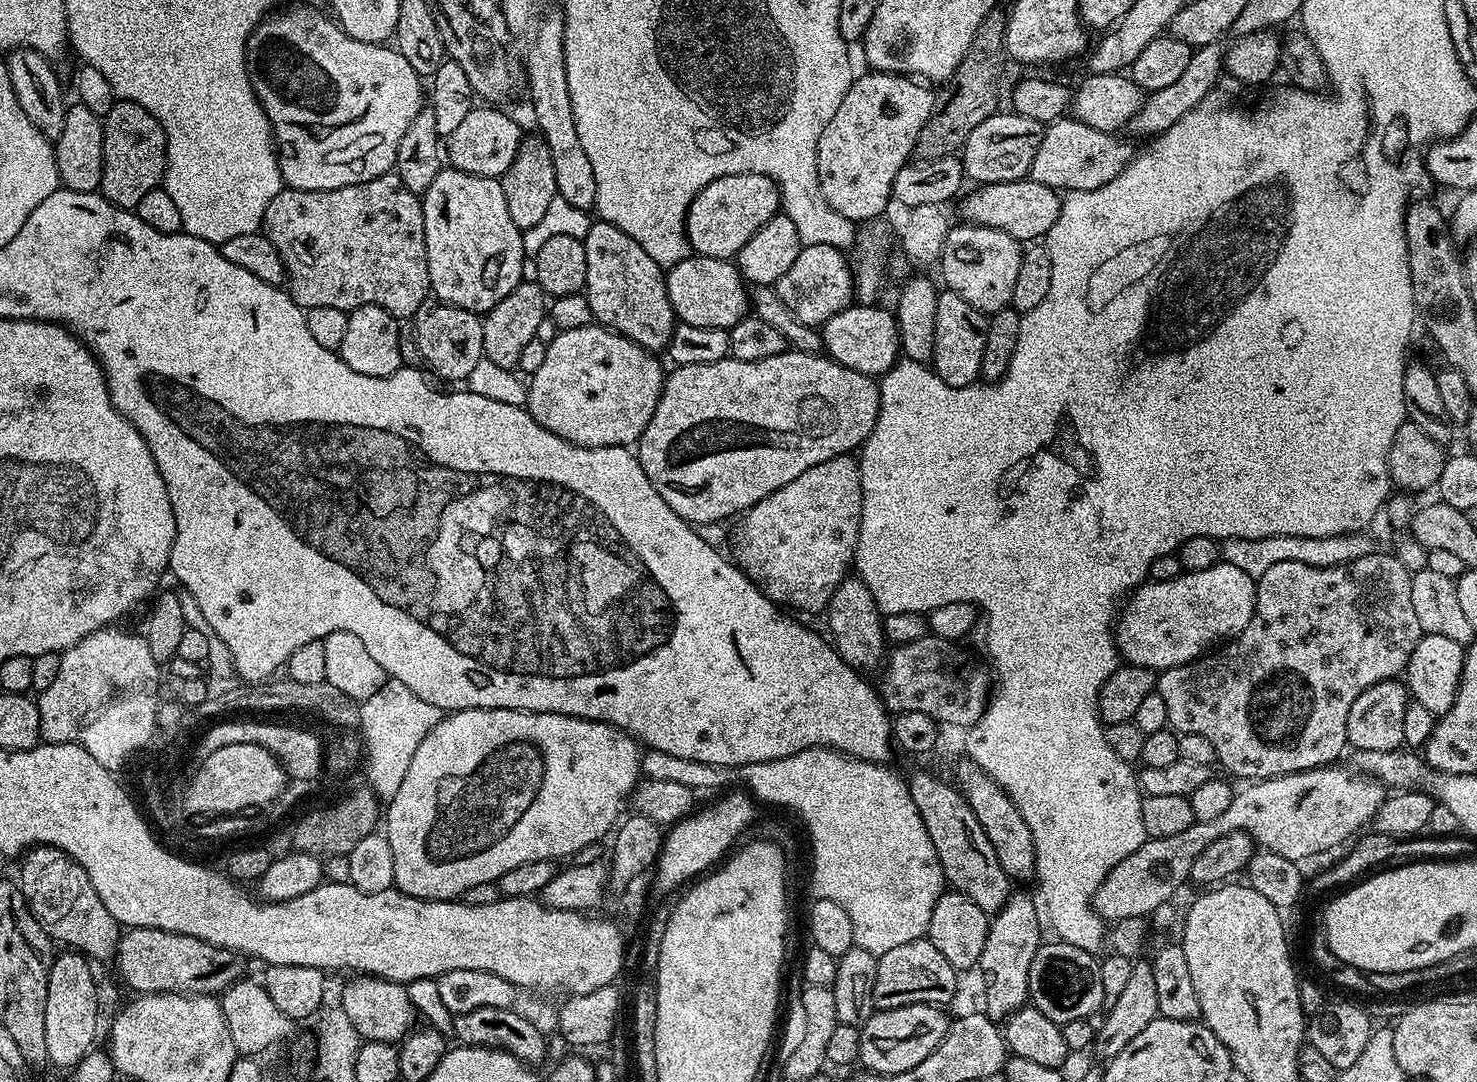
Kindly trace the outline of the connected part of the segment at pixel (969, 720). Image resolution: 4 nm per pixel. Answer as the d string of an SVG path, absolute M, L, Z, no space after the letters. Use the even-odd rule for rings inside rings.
M926 634L918 638L918 642L897 644L887 653L886 663L882 668L884 677L880 684L878 683L878 695L889 713L918 710L918 714L930 714L930 718L934 718L941 725L953 724L960 728L959 730L967 730L978 722L978 718L984 716L990 699L990 672L985 665L984 668L974 657L967 656L953 641Z

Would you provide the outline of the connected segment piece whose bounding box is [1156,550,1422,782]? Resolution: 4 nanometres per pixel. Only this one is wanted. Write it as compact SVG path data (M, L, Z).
M1373 550L1369 556L1363 556L1352 560L1349 564L1339 564L1333 568L1315 568L1297 560L1277 562L1276 565L1270 566L1270 570L1266 570L1266 574L1262 574L1256 580L1254 614L1246 630L1242 630L1242 634L1238 634L1223 646L1209 651L1199 660L1191 660L1189 664L1183 664L1177 668L1163 669L1157 675L1156 693L1166 702L1169 725L1177 733L1202 734L1202 738L1208 739L1210 746L1214 746L1219 767L1224 767L1229 772L1227 773L1229 777L1241 776L1244 782L1269 780L1272 776L1305 772L1308 768L1328 766L1339 761L1336 759L1343 754L1344 748L1349 747L1346 718L1350 718L1350 706L1354 706L1358 694L1362 694L1370 686L1383 680L1397 679L1407 666L1410 654L1414 654L1414 646L1418 646L1422 633L1410 598L1411 581L1412 573L1408 572L1396 555L1388 553L1387 556L1380 550Z

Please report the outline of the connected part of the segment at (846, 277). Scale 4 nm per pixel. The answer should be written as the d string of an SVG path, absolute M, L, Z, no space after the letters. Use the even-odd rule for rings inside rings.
M810 246L801 247L798 258L794 258L794 266L782 274L782 278L774 285L778 298L794 314L794 318L811 326L822 326L834 314L838 314L843 308L847 308L854 300L854 268L847 260L845 253L834 246Z

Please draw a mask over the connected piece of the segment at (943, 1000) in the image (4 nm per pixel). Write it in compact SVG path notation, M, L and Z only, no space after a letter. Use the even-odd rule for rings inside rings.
M915 940L906 942L906 946L894 946L894 950L886 950L876 961L878 966L878 978L874 982L874 1002L876 1008L897 1008L898 1006L910 1006L911 1004L934 1004L948 1006L948 1003L956 996L956 976L958 970L934 950L934 946L927 940Z

